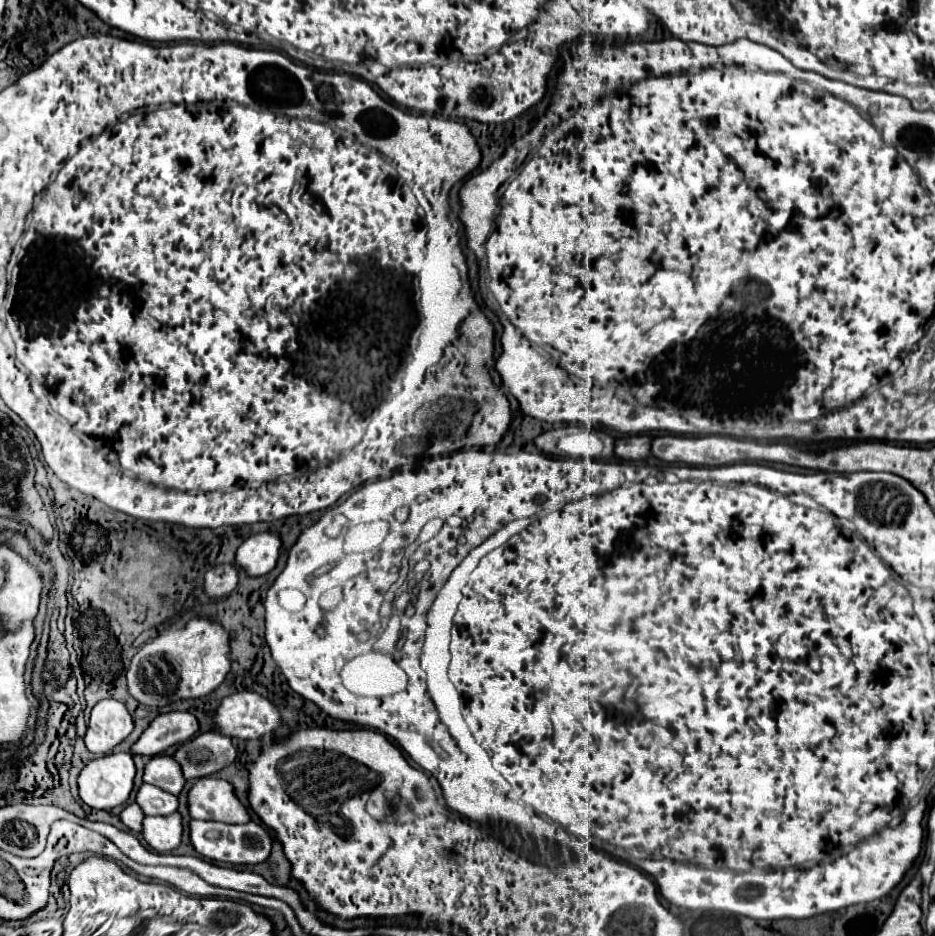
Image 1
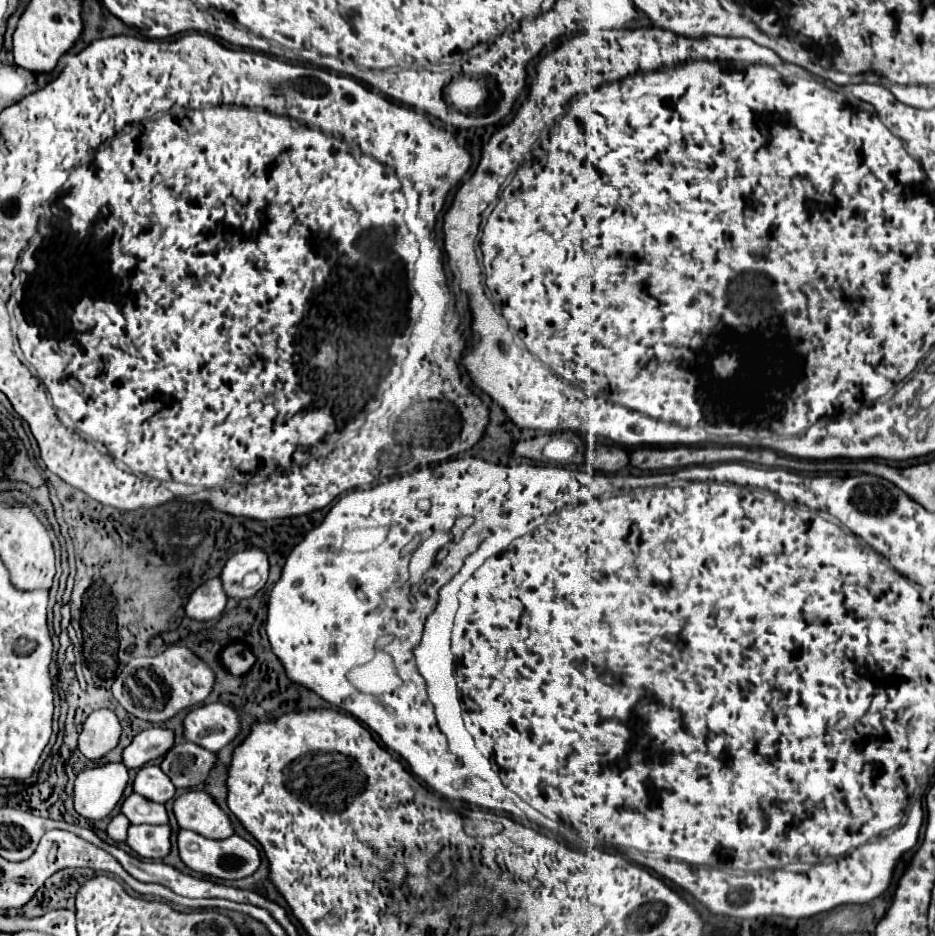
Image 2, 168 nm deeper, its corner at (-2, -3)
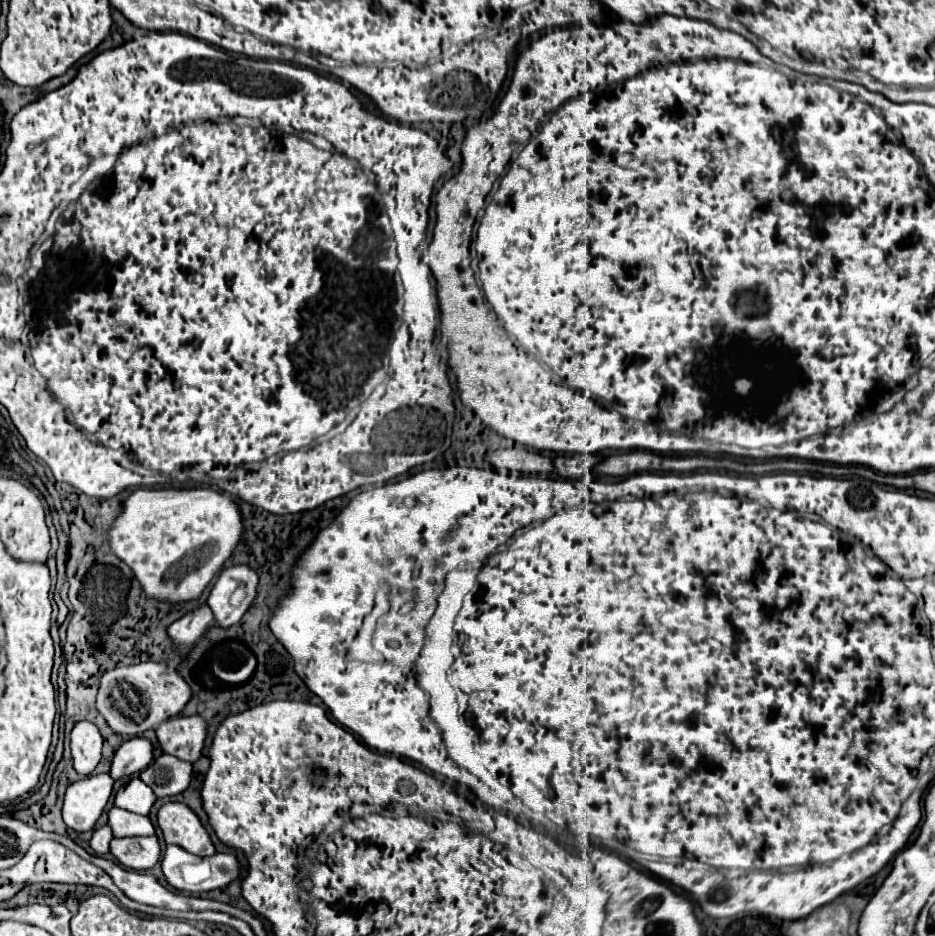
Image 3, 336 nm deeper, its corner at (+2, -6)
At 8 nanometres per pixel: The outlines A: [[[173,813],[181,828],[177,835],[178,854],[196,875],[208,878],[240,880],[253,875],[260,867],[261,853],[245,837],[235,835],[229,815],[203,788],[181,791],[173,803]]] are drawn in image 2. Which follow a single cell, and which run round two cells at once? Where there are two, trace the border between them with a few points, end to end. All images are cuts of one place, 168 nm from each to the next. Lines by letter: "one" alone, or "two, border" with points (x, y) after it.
A: two, border (181, 830), (183, 828), (194, 830), (205, 837), (214, 839), (226, 838), (234, 834)

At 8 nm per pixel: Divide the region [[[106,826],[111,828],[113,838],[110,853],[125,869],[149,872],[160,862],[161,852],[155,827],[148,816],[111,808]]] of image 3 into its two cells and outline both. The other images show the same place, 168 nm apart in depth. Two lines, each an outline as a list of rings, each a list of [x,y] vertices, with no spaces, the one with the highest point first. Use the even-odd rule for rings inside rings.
[[[117,807],[111,808],[107,816],[109,820],[106,826],[111,828],[114,838],[155,835],[155,827],[148,816],[140,816]]]
[[[138,836],[112,838],[110,853],[117,863],[125,869],[149,872],[155,864],[160,862],[161,852],[158,837]]]

